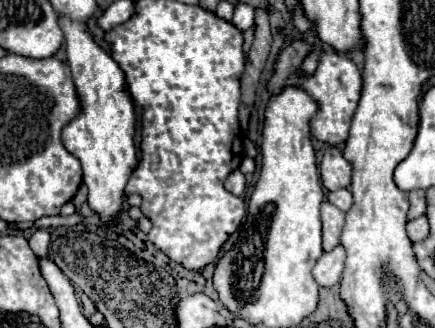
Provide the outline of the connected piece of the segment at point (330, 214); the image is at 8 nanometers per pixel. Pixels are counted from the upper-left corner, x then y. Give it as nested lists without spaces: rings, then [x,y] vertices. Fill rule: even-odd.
[[[322,202],[322,244],[324,252],[330,252],[340,242],[340,232],[344,228],[344,212],[340,208],[332,206],[330,202]]]

